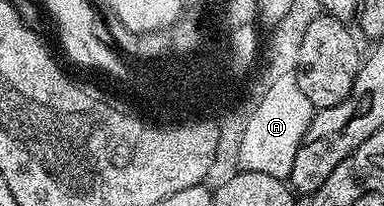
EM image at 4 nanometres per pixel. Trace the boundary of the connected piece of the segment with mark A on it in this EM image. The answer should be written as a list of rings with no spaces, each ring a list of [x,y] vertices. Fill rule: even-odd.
[[[295,74],[285,75],[277,80],[268,95],[260,96],[258,105],[252,108],[250,116],[246,121],[245,133],[241,140],[238,151],[238,168],[242,171],[270,174],[271,177],[279,177],[286,180],[295,163],[295,155],[298,153],[299,145],[305,136],[310,123],[313,120],[315,109],[311,101],[304,95],[303,89],[299,88],[298,78]]]

